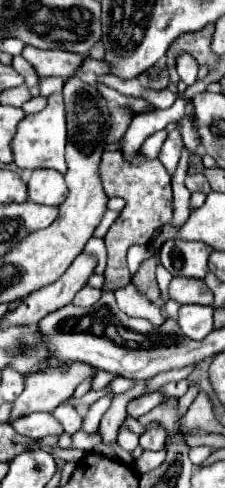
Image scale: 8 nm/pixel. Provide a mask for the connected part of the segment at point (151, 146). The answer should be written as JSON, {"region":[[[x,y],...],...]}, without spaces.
{"region":[[[158,131],[158,133],[154,133],[152,137],[148,137],[148,139],[144,141],[142,149],[140,149],[142,155],[154,159],[154,157],[158,155],[158,151],[160,151],[160,147],[162,147],[162,143],[164,143],[166,137],[168,137],[168,131]]]}

